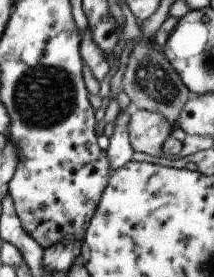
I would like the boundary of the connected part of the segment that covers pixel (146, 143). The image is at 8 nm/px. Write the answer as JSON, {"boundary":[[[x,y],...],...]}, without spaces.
{"boundary":[[[133,109],[130,119],[130,140],[136,152],[160,157],[170,134],[172,134],[172,124],[162,114]]]}

